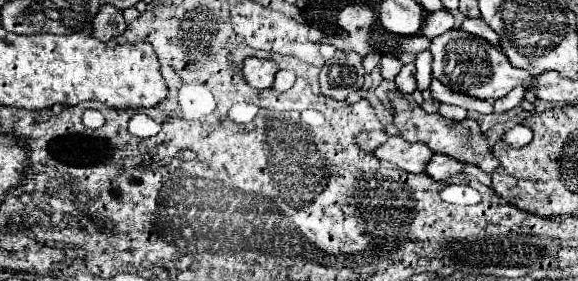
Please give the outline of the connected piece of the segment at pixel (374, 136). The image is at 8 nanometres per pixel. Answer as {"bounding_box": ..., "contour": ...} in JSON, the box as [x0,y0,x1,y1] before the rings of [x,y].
{"bounding_box":[357,131,389,153],"contour":[[[369,131],[369,133],[361,133],[357,137],[357,145],[367,151],[367,153],[373,153],[377,147],[381,147],[385,141],[389,139],[389,135],[385,131]]]}

